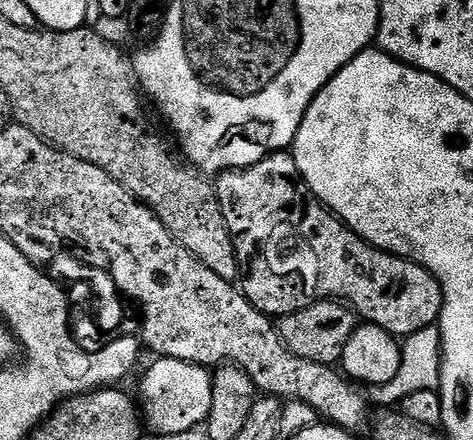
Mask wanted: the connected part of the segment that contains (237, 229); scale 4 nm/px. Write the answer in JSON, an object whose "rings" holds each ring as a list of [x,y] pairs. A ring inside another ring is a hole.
{"rings":[[[280,152],[277,154],[268,154],[266,158],[262,158],[257,164],[247,166],[243,170],[225,170],[222,174],[218,175],[217,181],[214,183],[214,188],[215,195],[219,197],[221,212],[225,216],[225,224],[229,228],[231,239],[235,245],[235,255],[239,261],[242,292],[247,299],[251,301],[251,305],[257,307],[263,314],[268,316],[282,316],[297,312],[301,308],[311,306],[315,302],[338,300],[350,306],[364,323],[379,326],[385,332],[396,336],[408,336],[438,323],[439,317],[441,316],[441,308],[443,307],[441,284],[437,284],[435,277],[433,277],[424,266],[418,266],[416,262],[411,262],[408,258],[398,258],[395,254],[386,254],[384,250],[379,250],[375,246],[369,245],[364,238],[357,237],[353,231],[347,229],[347,227],[315,197],[313,191],[307,187],[307,181],[303,179],[295,163],[294,153]]]}

